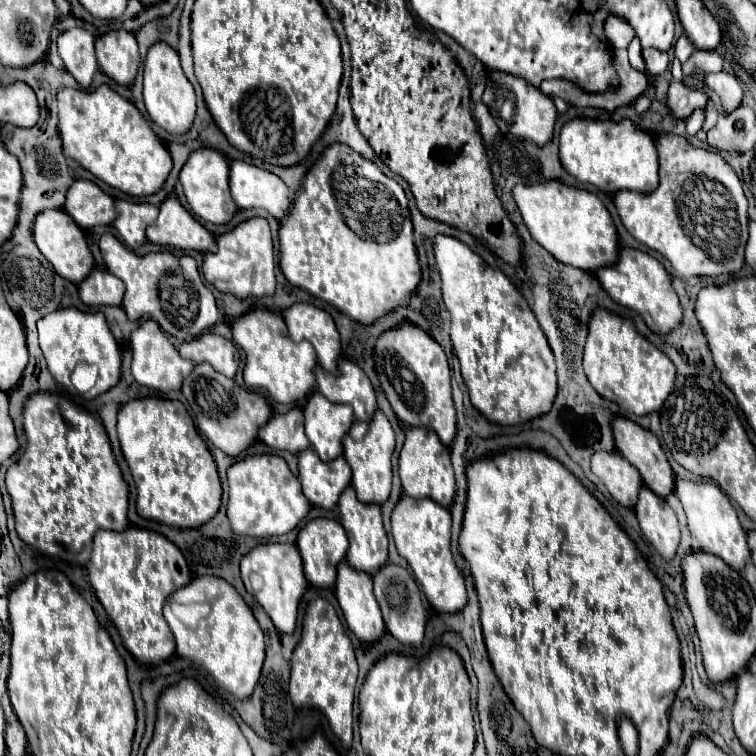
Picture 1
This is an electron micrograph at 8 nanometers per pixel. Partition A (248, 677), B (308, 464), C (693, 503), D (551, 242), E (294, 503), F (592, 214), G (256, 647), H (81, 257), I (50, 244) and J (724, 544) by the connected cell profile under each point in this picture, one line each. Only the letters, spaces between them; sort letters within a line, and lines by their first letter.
A G
B
C J
D F
E
H I

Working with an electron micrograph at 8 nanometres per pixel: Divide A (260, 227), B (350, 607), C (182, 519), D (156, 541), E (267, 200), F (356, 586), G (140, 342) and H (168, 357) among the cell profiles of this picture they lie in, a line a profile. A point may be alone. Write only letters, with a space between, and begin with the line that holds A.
A
B F
C
D
E
G H

